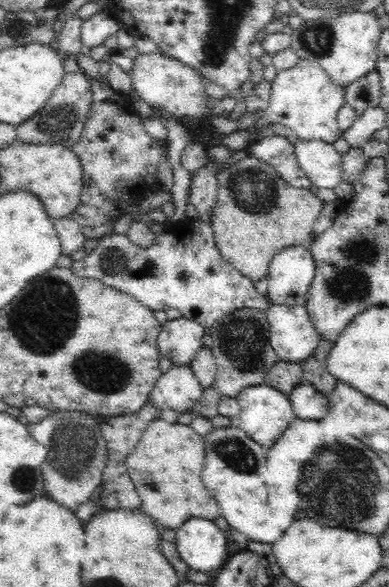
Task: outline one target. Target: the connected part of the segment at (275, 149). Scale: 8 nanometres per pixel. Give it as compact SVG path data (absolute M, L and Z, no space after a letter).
M284 137L257 141L252 146L252 156L270 164L292 187L309 189L312 182L295 158L295 146Z

